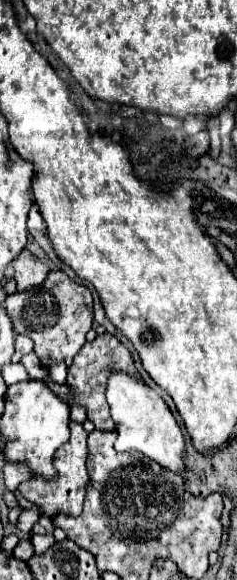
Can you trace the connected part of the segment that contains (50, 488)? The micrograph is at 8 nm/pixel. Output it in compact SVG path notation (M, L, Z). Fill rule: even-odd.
M71 421L71 439L61 445L55 451L53 457L53 467L57 469L57 475L53 481L25 481L19 485L19 491L23 493L23 497L31 503L35 503L41 511L41 515L53 517L57 513L67 513L67 515L81 515L83 509L83 497L85 497L85 489L89 483L89 473L87 473L87 433L81 427L81 423Z

